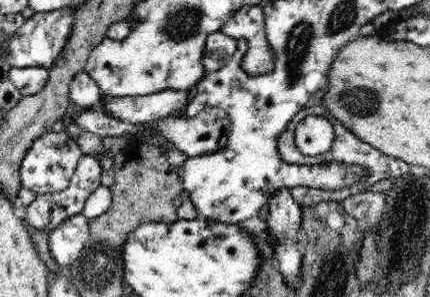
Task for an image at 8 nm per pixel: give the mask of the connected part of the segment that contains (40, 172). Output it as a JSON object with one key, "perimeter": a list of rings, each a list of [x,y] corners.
{"perimeter":[[[56,126],[44,135],[40,135],[24,155],[25,159],[22,161],[19,172],[20,184],[35,191],[37,195],[64,191],[68,187],[80,157],[82,152],[76,140],[70,138],[63,127]]]}

